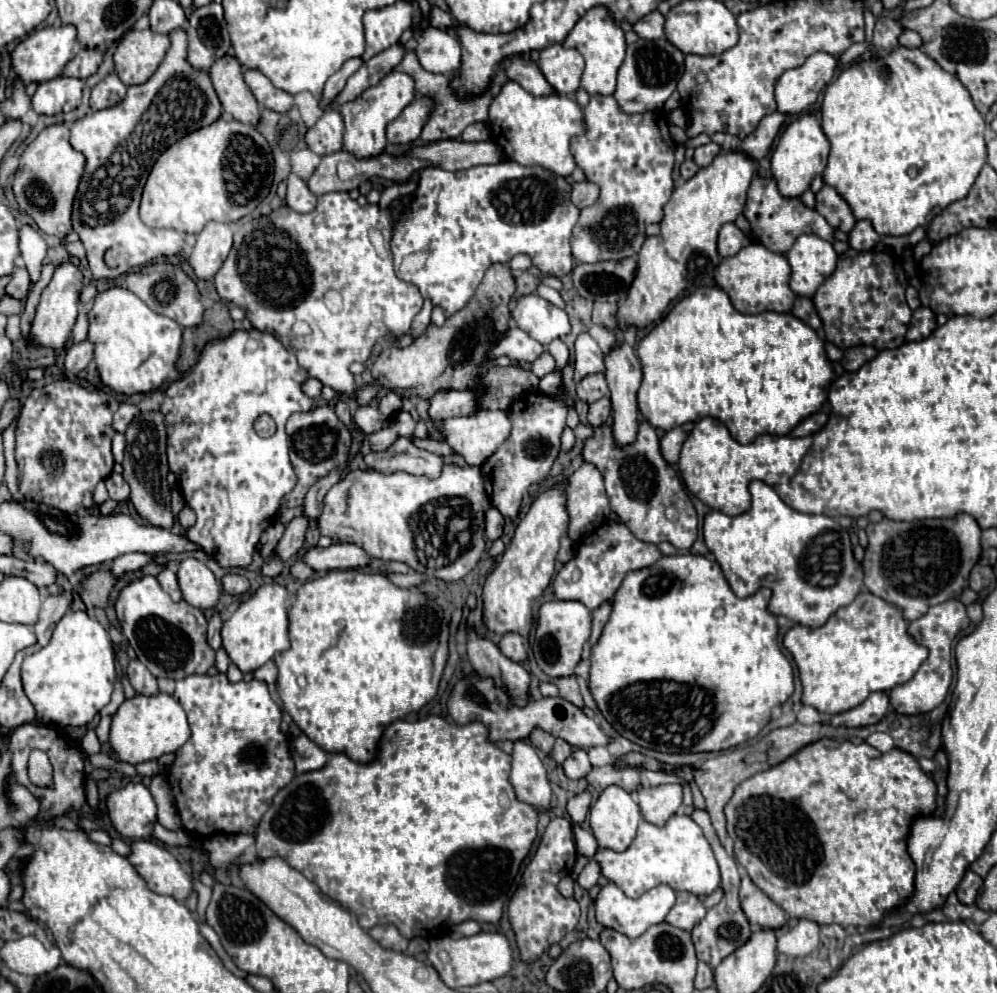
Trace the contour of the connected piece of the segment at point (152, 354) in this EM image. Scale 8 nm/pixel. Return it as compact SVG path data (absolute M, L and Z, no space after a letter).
M112 286L104 292L98 292L94 296L94 304L88 310L88 340L94 344L94 362L100 374L102 384L112 388L118 394L140 394L140 392L152 392L162 382L168 378L168 374L174 370L174 364L180 354L180 344L182 344L182 328L156 312L152 312L136 294L132 294L126 288Z

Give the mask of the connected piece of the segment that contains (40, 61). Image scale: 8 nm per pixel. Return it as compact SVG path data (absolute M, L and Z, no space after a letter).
M68 24L68 26L46 26L40 30L34 30L12 52L12 68L16 70L16 74L26 84L52 80L52 78L60 76L64 72L64 66L74 58L74 46L76 46L76 28L72 24Z

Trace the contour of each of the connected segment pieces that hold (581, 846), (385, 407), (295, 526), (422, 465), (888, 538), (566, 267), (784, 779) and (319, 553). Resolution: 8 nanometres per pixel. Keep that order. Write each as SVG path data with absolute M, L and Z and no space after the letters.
M574 826L574 836L576 836L576 850L578 850L578 854L592 856L598 850L598 842L596 842L592 832L588 832L588 830L580 828L580 826Z
M388 392L388 394L384 394L384 396L378 398L378 410L386 418L394 416L396 412L400 412L400 408L402 408L402 400L400 400L400 396L396 392Z
M298 516L294 518L288 526L284 536L280 538L274 556L278 556L282 562L290 562L292 558L296 558L296 554L304 548L304 536L306 536L306 518Z
M398 438L386 452L368 452L364 462L370 470L382 474L408 472L414 476L436 478L442 470L442 456L422 450L406 438Z
M958 514L948 520L916 520L916 522L894 522L882 518L878 524L868 524L868 548L864 556L864 584L866 588L894 604L902 616L912 622L928 612L930 606L942 604L950 598L958 598L968 586L968 574L980 558L980 526L968 514Z
M514 160L480 164L456 172L424 168L412 204L400 214L400 202L392 202L396 228L390 246L394 254L396 276L418 286L424 298L430 298L434 306L442 306L446 310L446 316L470 302L486 268L496 262L508 264L516 254L530 256L532 264L542 274L562 278L572 270L570 236L580 216L580 210L570 200L570 192L572 184L568 178L558 176L542 166L524 166Z
M822 738L806 748L802 748L798 754L790 756L786 762L766 770L758 772L746 782L742 782L734 796L730 798L726 806L726 820L728 820L728 834L734 840L734 852L738 862L746 868L750 880L770 896L790 918L808 918L818 924L838 924L842 928L846 926L874 926L878 924L886 914L906 904L914 894L914 862L906 850L906 840L910 836L910 826L916 818L930 816L936 810L936 782L922 772L918 760L910 756L908 752L900 748L892 748L890 752L880 754L870 744L852 744L850 740L830 740Z
M332 544L328 548L316 546L302 554L302 562L308 564L314 572L344 570L344 568L364 568L370 562L370 556L356 544Z

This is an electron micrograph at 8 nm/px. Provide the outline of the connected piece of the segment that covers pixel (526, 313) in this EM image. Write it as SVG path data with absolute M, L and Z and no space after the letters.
M538 294L520 296L512 310L512 318L520 330L528 332L542 346L548 346L554 338L564 338L570 332L568 314Z

